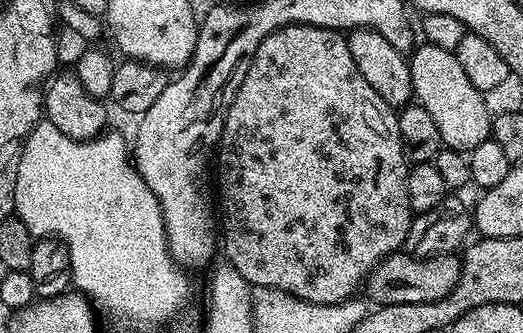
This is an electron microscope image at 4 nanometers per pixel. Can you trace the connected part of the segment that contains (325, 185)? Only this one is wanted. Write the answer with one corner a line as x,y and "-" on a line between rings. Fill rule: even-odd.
284,26
280,30
275,30
270,36
266,36
266,40
262,40
262,44
258,48
258,52
252,58
252,63
248,65
246,76
242,80
242,84
238,88
238,92
234,96
234,100
229,104
228,111
224,117
224,127
220,133
220,144
214,154
214,174
220,177
220,190
218,186
218,226
222,231
222,254
225,254
227,265
232,266
241,276
247,280
248,285
255,287
264,287
266,289
278,289
284,293
293,294
303,301
309,301
310,304
318,305
338,305
342,301
353,297
368,281
368,273
373,270
377,264
384,258
389,258
391,254
397,253
403,247
406,236
410,232
410,224
414,217
410,208
410,196
406,188
406,179
408,178
409,167
406,165
404,157
404,149
400,143
400,133
398,132
398,124
396,123
398,114
393,107
386,104
386,100
382,100
382,96
378,96
378,92
374,92
374,88
370,88
369,82
362,77
362,72
358,72
358,64
354,64
354,56
350,56
350,48
348,47
348,39
339,30
327,30
321,26

